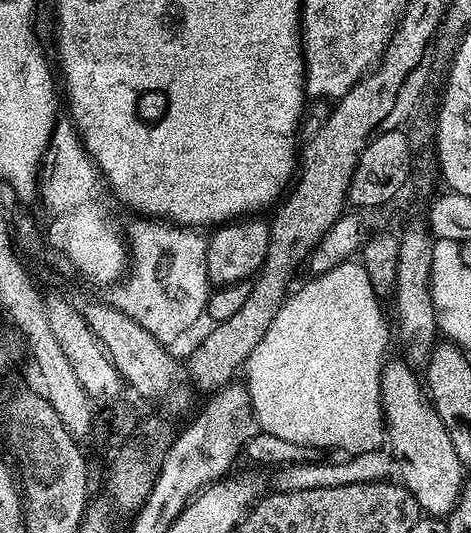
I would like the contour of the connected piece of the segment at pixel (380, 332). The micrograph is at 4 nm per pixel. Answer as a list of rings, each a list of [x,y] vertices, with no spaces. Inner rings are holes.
[[[350,259],[343,262],[342,265],[332,267],[327,273],[311,276],[309,280],[307,285],[300,286],[298,290],[295,288],[283,301],[280,311],[276,311],[276,319],[272,319],[272,327],[268,327],[268,331],[264,331],[264,339],[260,339],[260,343],[256,343],[256,349],[245,361],[246,379],[244,379],[244,386],[250,396],[251,407],[255,419],[258,421],[258,428],[276,435],[279,439],[307,445],[316,451],[319,449],[347,449],[345,452],[353,455],[381,449],[387,440],[380,402],[382,399],[382,366],[387,360],[388,354],[386,354],[386,321],[382,318],[381,307],[378,306],[381,305],[380,299],[374,293],[366,268]]]

